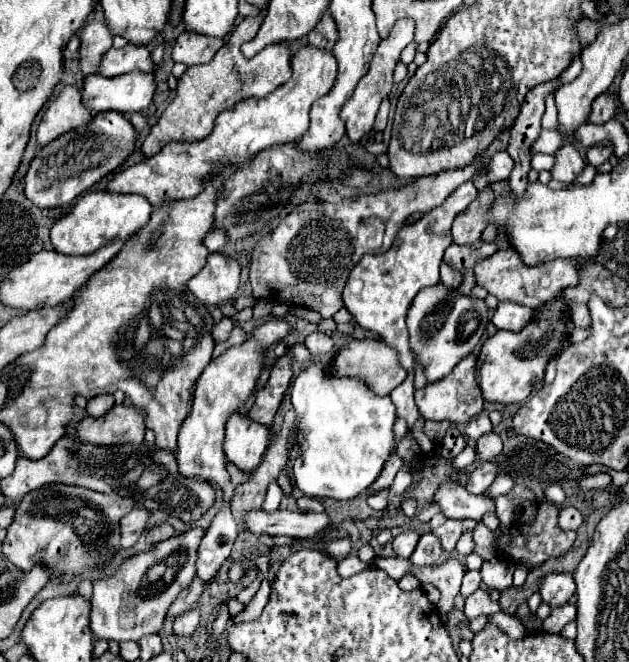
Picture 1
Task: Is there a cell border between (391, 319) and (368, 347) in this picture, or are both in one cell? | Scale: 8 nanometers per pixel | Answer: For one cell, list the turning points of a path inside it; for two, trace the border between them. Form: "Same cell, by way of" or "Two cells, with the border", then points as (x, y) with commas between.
Two cells, with the border (373, 336), (386, 340), (392, 348), (398, 349), (401, 364), (408, 369), (408, 379), (400, 387), (394, 389), (390, 395)

